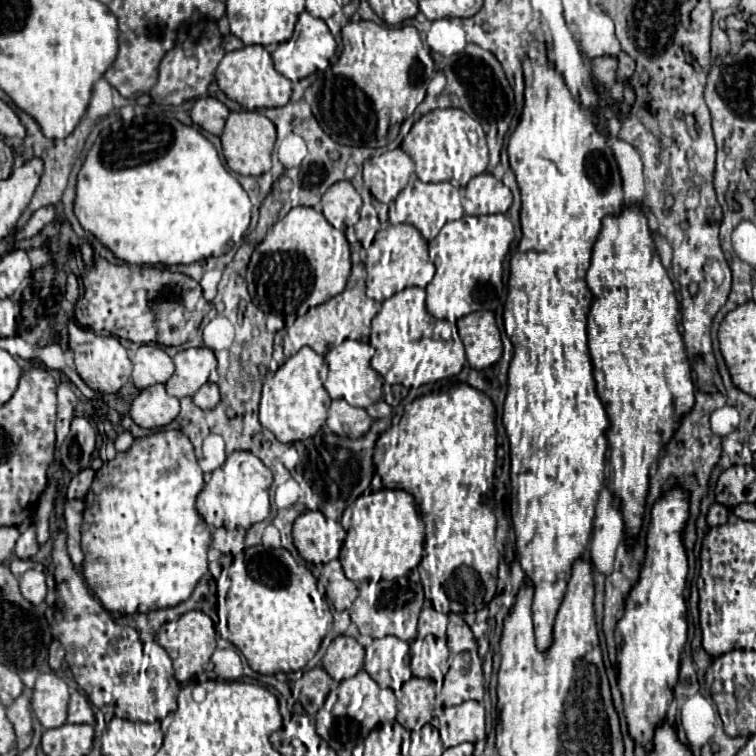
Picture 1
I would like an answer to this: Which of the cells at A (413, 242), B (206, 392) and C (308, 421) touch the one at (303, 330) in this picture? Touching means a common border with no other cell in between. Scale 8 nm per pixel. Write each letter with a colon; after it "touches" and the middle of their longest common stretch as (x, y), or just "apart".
A: touches (364, 286)
B: apart
C: touches (309, 347)

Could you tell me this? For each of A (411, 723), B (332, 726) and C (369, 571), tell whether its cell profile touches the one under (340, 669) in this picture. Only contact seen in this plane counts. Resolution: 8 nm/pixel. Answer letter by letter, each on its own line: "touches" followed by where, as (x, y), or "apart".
A: apart
B: touches (351, 676)
C: apart

